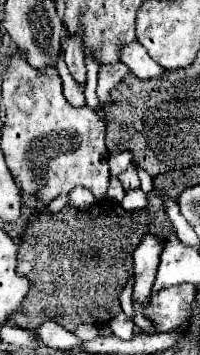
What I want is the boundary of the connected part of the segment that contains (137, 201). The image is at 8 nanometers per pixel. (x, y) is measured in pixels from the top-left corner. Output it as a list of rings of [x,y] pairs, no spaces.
[[[130,190],[130,192],[126,192],[126,196],[122,200],[122,206],[128,212],[142,210],[142,208],[146,208],[146,204],[148,204],[148,198],[146,198],[146,194],[142,190]]]

